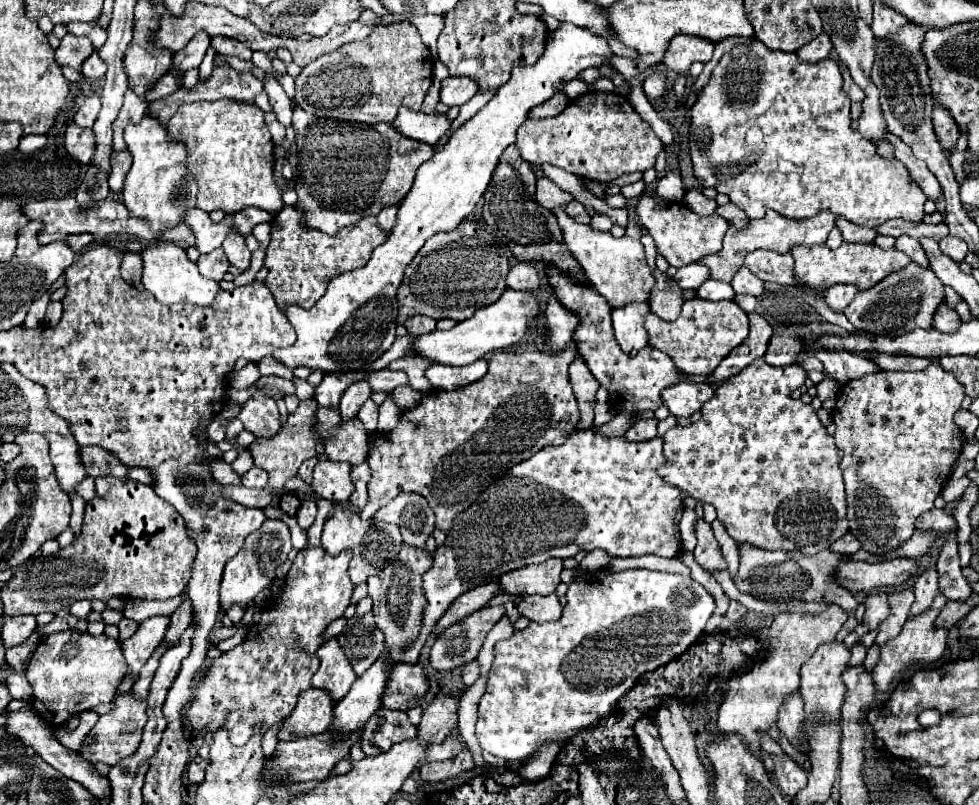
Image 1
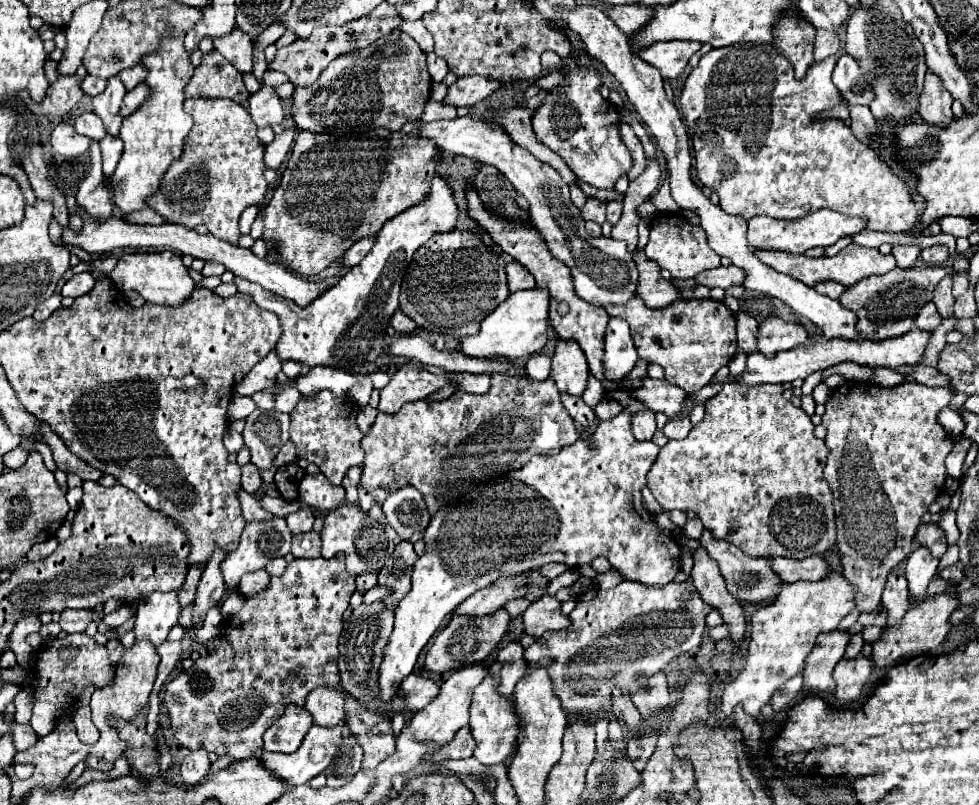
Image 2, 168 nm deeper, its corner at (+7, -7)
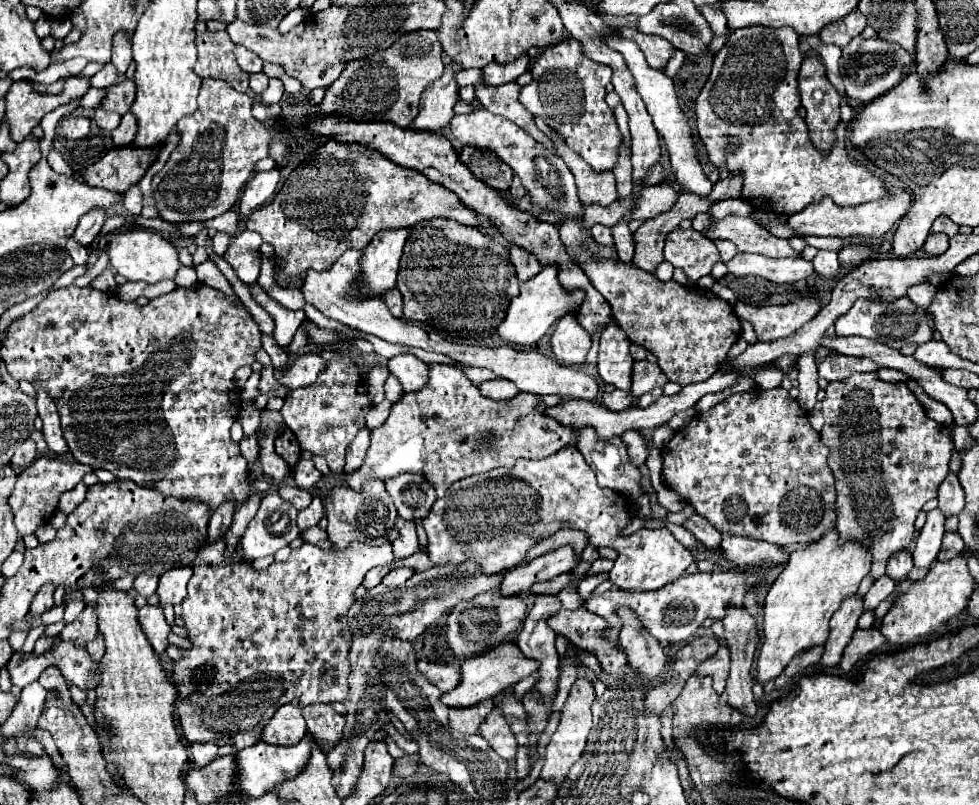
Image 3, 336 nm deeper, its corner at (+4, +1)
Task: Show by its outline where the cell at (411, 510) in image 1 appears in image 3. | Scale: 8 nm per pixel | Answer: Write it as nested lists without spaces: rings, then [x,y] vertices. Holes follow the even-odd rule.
[[[399,474],[389,478],[385,486],[403,520],[423,520],[437,498],[433,486],[421,474]]]

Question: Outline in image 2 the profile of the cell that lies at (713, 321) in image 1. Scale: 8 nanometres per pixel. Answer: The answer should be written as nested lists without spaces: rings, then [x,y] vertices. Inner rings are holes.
[[[636,296],[624,306],[606,306],[610,316],[624,318],[632,328],[638,356],[660,364],[666,380],[684,388],[688,394],[704,388],[710,378],[726,366],[738,352],[736,348],[736,318],[718,300],[678,300],[664,310],[648,310]]]

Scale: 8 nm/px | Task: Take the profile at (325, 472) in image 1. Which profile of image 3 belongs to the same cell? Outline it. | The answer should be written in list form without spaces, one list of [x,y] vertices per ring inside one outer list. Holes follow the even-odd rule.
[[[299,460],[293,468],[293,478],[299,488],[311,488],[321,480],[321,472],[313,466],[311,460]]]

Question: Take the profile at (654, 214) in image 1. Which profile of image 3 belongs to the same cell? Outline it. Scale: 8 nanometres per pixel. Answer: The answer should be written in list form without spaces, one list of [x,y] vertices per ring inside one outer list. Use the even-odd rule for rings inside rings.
[[[693,228],[673,230],[665,240],[665,260],[681,268],[689,284],[695,286],[701,276],[711,274],[713,264],[719,260],[719,250]]]

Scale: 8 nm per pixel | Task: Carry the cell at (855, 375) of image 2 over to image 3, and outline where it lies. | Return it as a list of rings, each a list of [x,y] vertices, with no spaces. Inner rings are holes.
[[[883,368],[877,374],[885,382],[909,382],[911,380],[909,374],[903,374],[903,372],[897,372],[897,370],[889,370],[889,368]]]

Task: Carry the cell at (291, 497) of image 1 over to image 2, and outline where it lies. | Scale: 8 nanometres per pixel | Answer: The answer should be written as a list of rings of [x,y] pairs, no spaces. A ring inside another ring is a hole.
[[[286,464],[276,472],[274,484],[278,486],[280,496],[286,502],[294,502],[298,498],[298,482],[300,482],[300,478],[304,478],[304,474],[306,472],[298,464]]]

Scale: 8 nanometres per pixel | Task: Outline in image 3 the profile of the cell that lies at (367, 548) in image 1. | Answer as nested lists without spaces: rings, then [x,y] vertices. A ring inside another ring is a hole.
[[[369,482],[363,490],[351,490],[349,486],[337,486],[329,490],[325,496],[325,510],[327,510],[327,534],[335,548],[347,548],[351,542],[363,544],[385,544],[389,542],[389,532],[397,520],[395,504],[391,502],[383,482]]]

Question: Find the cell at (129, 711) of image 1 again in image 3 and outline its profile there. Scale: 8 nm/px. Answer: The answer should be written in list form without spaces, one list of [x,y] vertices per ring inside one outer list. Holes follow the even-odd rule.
[[[143,606],[139,610],[139,624],[147,636],[147,640],[153,644],[155,654],[163,654],[167,648],[167,636],[171,632],[169,624],[165,622],[163,608],[161,606]]]

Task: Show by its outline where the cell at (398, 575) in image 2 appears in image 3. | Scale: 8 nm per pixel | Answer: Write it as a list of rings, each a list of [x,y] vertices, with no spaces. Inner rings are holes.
[[[403,522],[397,526],[397,538],[393,542],[393,554],[395,558],[407,558],[415,552],[419,552],[419,542],[415,534],[415,522]]]

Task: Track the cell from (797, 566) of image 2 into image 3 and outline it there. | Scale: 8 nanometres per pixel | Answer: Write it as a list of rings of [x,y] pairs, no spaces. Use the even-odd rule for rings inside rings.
[[[723,536],[721,552],[729,562],[733,562],[739,568],[783,564],[789,558],[789,554],[781,546],[739,536]]]

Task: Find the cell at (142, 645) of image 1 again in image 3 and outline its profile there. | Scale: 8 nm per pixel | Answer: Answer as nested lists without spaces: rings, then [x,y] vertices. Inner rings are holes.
[[[185,566],[185,568],[171,568],[167,570],[161,580],[159,580],[159,596],[161,602],[159,606],[165,608],[167,604],[181,604],[183,598],[187,598],[187,582],[193,574],[193,568]]]

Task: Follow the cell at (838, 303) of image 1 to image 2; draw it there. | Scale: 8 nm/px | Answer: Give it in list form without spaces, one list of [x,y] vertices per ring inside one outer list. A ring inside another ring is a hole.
[[[822,282],[822,284],[816,286],[816,290],[818,290],[818,294],[826,294],[826,296],[838,300],[840,294],[842,294],[846,288],[840,286],[840,284],[836,284],[836,282]]]

